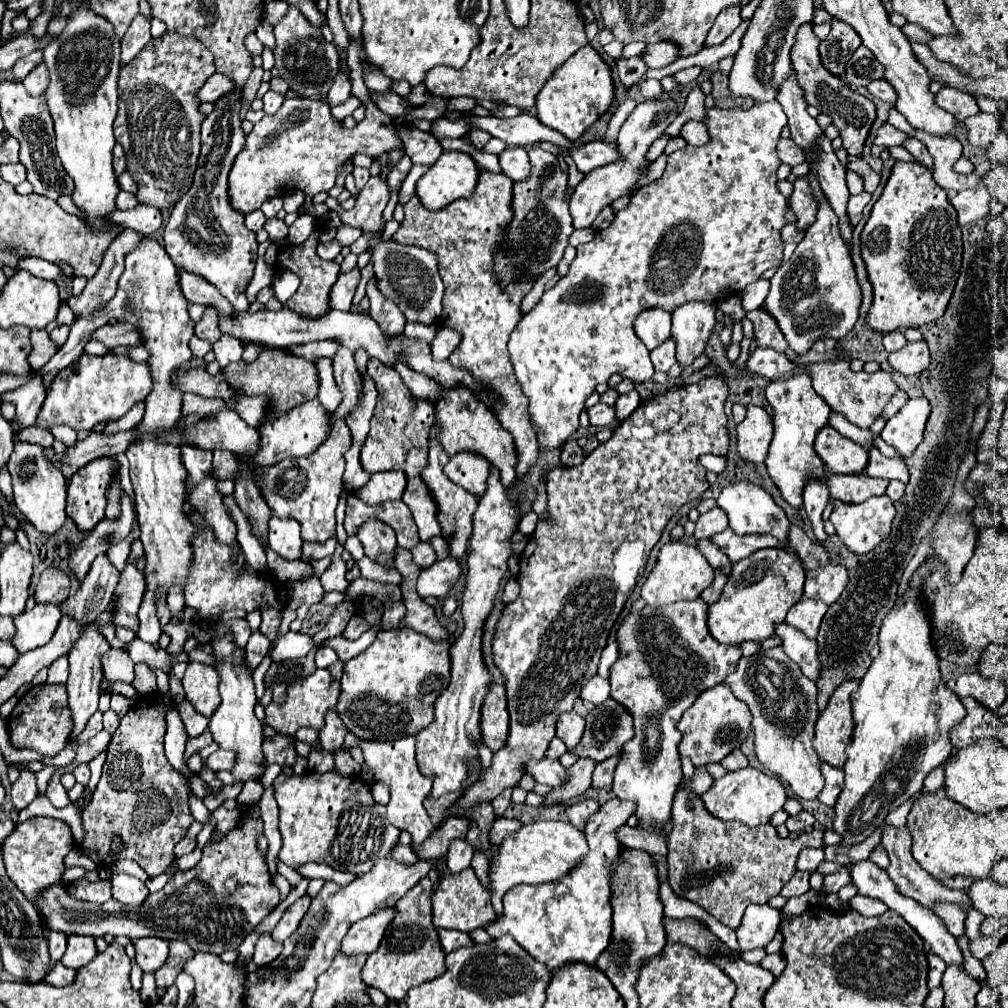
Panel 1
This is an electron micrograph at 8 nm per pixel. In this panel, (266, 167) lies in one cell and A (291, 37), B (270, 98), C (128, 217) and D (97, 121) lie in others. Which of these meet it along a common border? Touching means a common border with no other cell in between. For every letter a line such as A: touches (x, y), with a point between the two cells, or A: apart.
A: touches (310, 98)
B: touches (277, 110)
C: apart
D: apart

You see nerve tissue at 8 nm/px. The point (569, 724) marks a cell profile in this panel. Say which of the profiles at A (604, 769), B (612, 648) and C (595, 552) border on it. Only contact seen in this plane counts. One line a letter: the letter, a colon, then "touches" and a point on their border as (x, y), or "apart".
A: apart
B: apart
C: touches (557, 719)

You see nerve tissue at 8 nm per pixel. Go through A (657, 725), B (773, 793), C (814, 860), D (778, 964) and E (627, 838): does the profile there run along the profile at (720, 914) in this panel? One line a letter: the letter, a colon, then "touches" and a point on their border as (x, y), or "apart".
A: touches (673, 802)
B: touches (730, 819)
C: touches (800, 853)
D: apart
E: touches (667, 846)

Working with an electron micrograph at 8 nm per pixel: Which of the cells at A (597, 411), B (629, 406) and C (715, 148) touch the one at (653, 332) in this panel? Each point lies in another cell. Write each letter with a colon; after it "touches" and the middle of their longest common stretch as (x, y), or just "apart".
A: apart
B: apart
C: touches (636, 319)

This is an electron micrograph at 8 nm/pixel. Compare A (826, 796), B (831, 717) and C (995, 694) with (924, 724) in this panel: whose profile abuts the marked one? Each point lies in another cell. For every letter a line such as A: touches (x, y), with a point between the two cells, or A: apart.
A: touches (842, 787)
B: touches (852, 722)
C: touches (951, 691)

